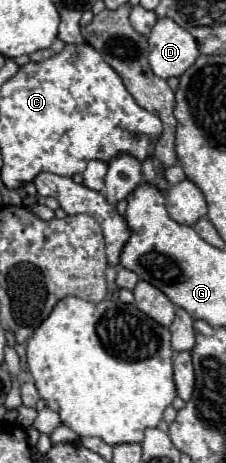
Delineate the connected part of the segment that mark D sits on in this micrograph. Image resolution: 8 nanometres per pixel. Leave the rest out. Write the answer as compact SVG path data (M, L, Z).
M158 19L154 31L148 35L148 43L150 43L150 67L162 79L180 77L200 55L196 39L186 29L178 27L178 23L174 23L172 19Z

